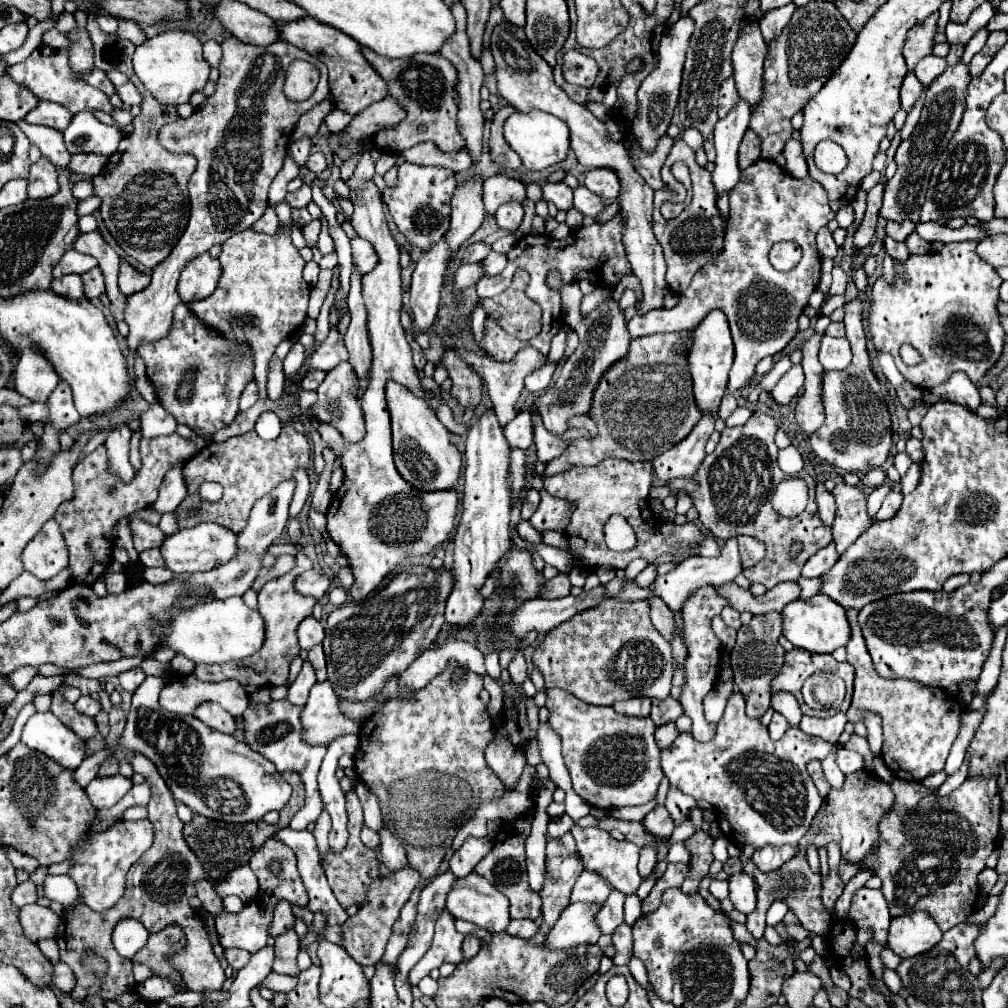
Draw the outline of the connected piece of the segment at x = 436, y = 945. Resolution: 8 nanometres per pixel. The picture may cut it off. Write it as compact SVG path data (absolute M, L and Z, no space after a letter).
M443 909L443 913L437 919L435 925L435 937L431 949L423 955L423 959L411 969L411 983L417 985L425 975L431 973L431 969L441 967L443 963L459 963L463 961L463 935L455 929L451 913Z

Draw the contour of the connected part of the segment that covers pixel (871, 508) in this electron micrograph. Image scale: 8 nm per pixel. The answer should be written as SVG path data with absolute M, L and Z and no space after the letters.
M881 485L881 487L875 487L875 489L869 493L869 497L867 497L867 513L869 513L871 519L875 519L875 513L879 511L881 501L885 499L885 495L887 495L889 491L891 491L889 485Z

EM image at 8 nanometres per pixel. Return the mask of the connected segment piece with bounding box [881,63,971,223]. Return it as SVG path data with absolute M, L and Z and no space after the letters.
M957 63L955 67L947 67L931 83L931 89L929 89L927 99L925 99L925 109L923 109L923 115L917 123L915 133L911 135L911 139L901 141L901 145L895 153L897 173L885 185L883 207L881 207L881 215L885 219L891 219L891 221L913 219L915 223L919 223L919 207L923 205L931 171L933 171L939 155L947 147L949 139L953 137L953 133L961 121L961 115L965 111L965 97L967 97L969 81L971 81L971 77L969 77L967 65Z

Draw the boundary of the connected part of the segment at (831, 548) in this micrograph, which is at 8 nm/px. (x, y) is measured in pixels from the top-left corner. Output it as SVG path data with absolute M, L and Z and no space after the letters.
M829 543L825 549L817 551L805 565L803 565L803 577L821 577L827 573L839 559L839 553L835 551L835 545Z

